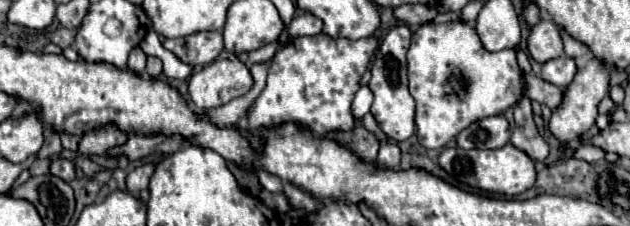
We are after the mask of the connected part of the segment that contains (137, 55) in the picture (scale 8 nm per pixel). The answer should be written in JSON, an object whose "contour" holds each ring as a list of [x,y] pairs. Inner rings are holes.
{"contour":[[[135,46],[133,50],[131,50],[131,54],[129,54],[129,70],[133,72],[133,74],[138,74],[143,79],[151,79],[146,71],[146,54],[139,48],[139,46]]]}

